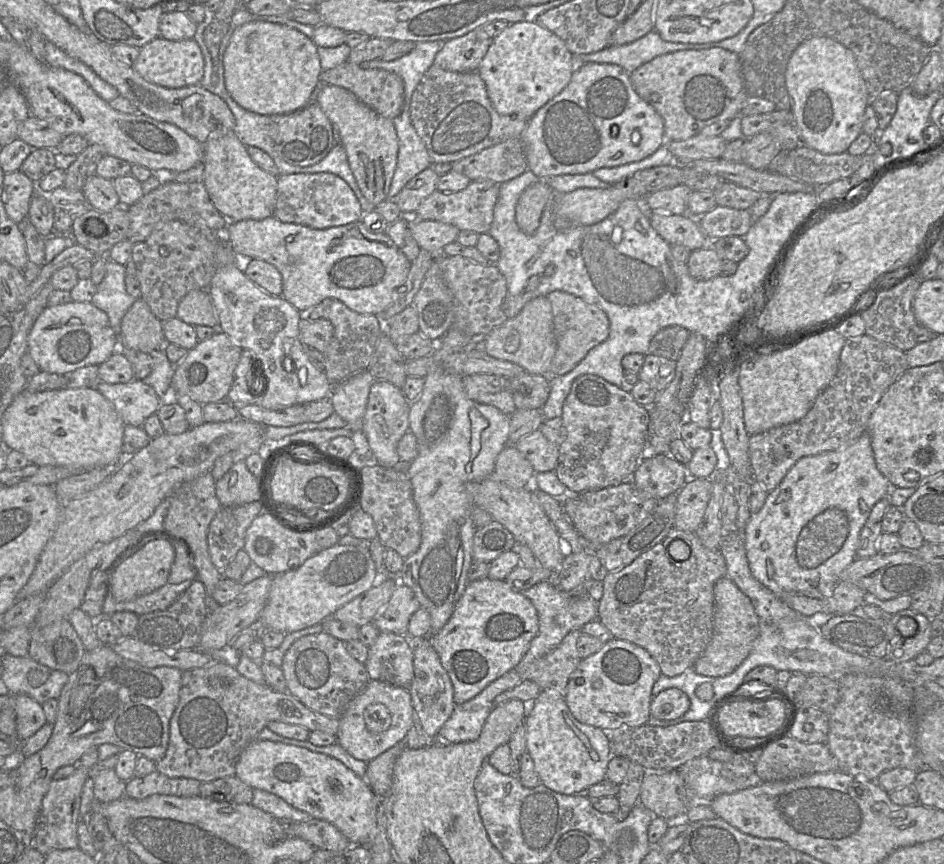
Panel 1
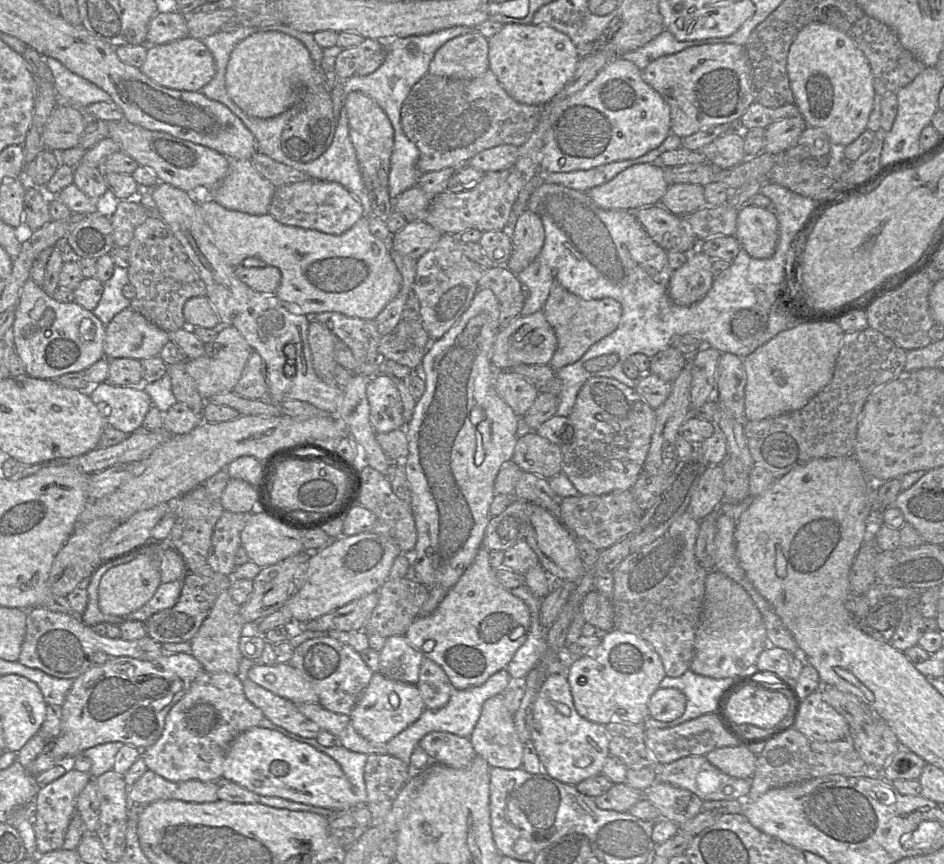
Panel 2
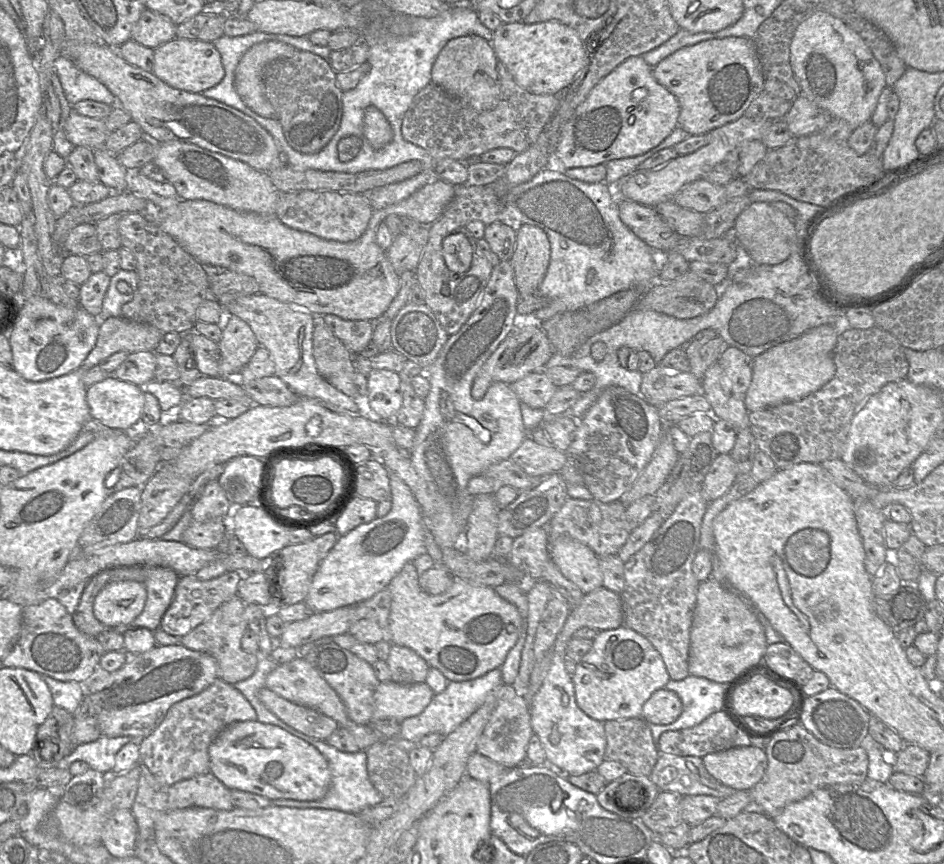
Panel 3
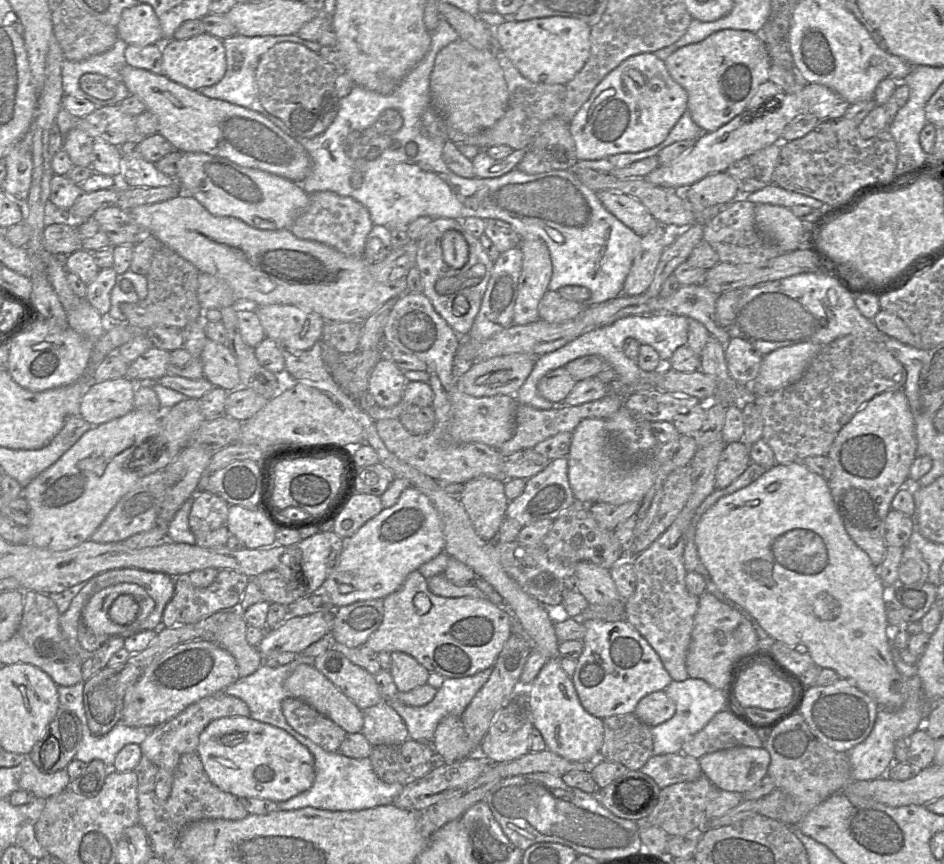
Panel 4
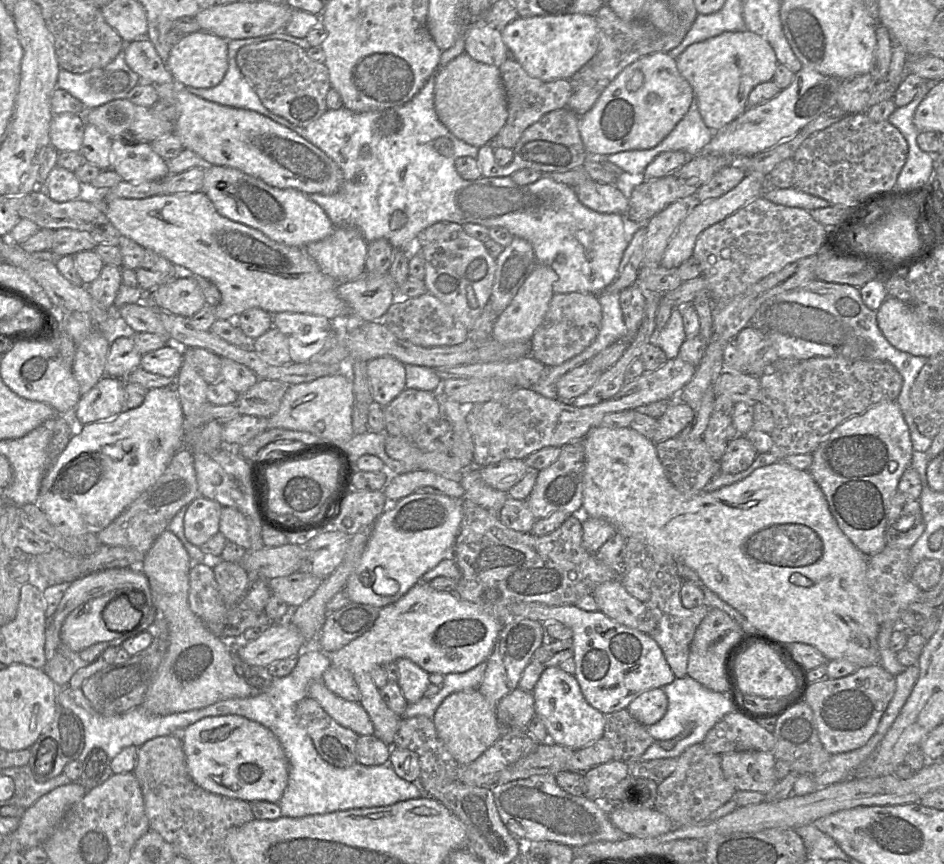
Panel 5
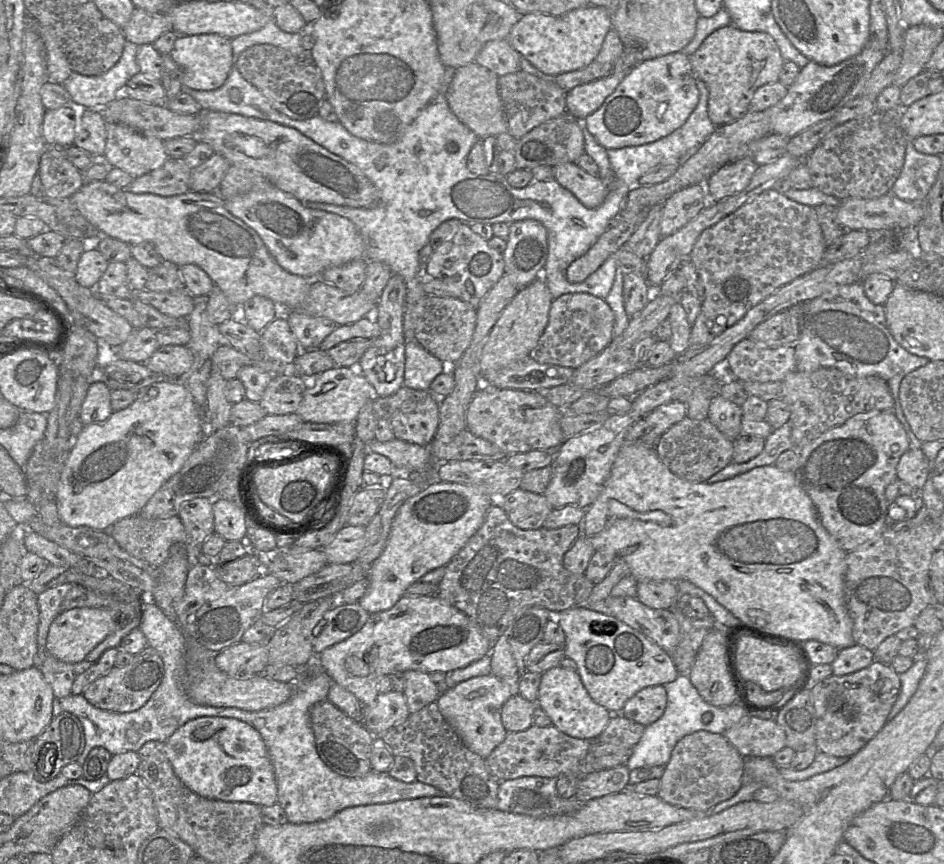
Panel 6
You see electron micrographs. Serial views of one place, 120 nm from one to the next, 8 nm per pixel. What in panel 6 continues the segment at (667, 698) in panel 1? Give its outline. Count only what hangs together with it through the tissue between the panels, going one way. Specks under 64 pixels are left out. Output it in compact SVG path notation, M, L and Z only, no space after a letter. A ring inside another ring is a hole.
M664 685L649 686L630 698L620 714L646 727L661 718L666 704L667 692Z

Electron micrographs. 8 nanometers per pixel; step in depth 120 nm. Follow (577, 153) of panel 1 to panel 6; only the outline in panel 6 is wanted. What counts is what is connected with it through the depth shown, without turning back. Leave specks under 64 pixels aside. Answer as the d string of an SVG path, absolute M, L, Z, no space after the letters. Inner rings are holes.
M675 52L645 60L633 67L603 104L582 122L606 150L658 141L680 128L694 111L699 90L690 59Z

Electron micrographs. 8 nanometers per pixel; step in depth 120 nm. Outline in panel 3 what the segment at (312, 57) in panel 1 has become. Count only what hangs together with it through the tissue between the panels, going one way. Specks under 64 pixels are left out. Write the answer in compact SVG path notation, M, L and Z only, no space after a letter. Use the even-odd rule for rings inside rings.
M265 41L252 46L240 59L235 71L236 92L251 110L265 118L274 118L274 108L265 95L263 72L267 65L279 58L292 57L297 49L277 41Z

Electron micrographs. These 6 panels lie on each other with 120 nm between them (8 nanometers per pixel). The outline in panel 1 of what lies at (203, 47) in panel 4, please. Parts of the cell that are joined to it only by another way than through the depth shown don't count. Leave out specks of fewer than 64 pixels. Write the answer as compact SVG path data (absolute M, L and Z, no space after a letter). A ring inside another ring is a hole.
M157 37L139 48L139 55L133 68L145 80L153 84L165 88L181 88L199 84L204 74L204 58L199 45L193 38L174 41Z

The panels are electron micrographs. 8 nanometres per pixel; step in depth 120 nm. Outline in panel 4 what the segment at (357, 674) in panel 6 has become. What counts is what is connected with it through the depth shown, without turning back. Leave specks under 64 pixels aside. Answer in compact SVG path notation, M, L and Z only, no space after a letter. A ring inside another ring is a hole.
M418 570L408 574L402 586L383 599L383 618L365 642L373 653L400 651L415 658L430 673L446 678L463 678L492 667L513 630L513 619L501 607L486 599L442 597L433 594ZM391 702L380 703L363 710L364 724L361 733L374 746L400 746L409 739L404 720Z

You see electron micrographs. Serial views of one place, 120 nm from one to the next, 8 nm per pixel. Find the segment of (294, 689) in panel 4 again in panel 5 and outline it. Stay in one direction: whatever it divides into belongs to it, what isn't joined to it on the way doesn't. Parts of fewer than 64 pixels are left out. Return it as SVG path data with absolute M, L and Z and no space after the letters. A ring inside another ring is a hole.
M322 680L310 685L308 697L315 699L337 723L351 729L358 736L374 734L373 723L362 705L334 694Z

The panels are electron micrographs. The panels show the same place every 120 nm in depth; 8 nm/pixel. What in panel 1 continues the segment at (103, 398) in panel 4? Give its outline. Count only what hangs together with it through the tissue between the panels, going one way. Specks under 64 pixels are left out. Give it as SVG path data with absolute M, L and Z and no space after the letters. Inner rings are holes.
M141 380L117 384L99 381L95 387L113 404L125 426L142 427L147 418L156 414L162 402L155 390Z

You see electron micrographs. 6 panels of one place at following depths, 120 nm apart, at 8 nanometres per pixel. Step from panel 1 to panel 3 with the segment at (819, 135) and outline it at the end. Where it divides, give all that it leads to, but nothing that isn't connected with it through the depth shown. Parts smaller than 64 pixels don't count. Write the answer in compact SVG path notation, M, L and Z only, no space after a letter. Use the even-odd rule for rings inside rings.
M816 12L797 26L790 43L790 65L801 94L833 118L843 119L853 128L871 120L879 95L886 87L882 68L863 39L844 22L826 12Z

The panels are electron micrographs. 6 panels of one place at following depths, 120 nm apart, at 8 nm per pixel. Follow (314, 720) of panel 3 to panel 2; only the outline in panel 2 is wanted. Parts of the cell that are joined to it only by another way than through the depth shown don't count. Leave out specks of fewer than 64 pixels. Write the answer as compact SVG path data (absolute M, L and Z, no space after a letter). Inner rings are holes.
M245 679L243 685L247 699L275 725L310 739L316 739L322 731L315 722L304 716L297 705L291 701L264 689L249 679Z

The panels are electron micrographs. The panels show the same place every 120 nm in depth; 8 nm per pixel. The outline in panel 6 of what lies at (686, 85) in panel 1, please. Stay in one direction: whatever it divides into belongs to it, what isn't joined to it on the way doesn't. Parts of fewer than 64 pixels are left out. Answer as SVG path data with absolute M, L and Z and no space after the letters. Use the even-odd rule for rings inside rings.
M731 24L712 32L689 59L695 79L702 80L708 89L708 116L715 127L724 126L743 117L749 111L754 92L763 85L778 82L785 63L778 46L769 34L741 31Z

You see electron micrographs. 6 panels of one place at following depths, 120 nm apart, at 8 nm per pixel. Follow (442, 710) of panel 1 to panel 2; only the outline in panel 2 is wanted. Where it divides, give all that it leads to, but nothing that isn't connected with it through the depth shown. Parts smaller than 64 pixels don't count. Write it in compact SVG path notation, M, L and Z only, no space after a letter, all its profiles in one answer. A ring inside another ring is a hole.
M423 659L419 679L416 684L426 709L437 710L444 707L455 690L445 671L434 661Z

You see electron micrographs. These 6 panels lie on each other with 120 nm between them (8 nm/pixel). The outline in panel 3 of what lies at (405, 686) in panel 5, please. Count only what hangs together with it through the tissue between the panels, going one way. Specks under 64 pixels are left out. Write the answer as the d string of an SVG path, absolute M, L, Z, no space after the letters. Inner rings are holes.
M391 644L386 663L391 680L399 684L418 684L426 681L430 666L412 649Z

